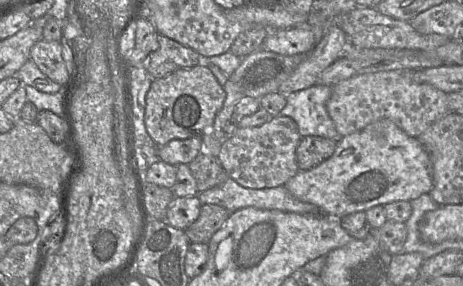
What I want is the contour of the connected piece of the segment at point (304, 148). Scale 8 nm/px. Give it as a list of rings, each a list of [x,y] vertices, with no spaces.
[[[301,137],[296,148],[296,161],[299,170],[312,169],[331,157],[335,151],[337,142],[320,137]]]

